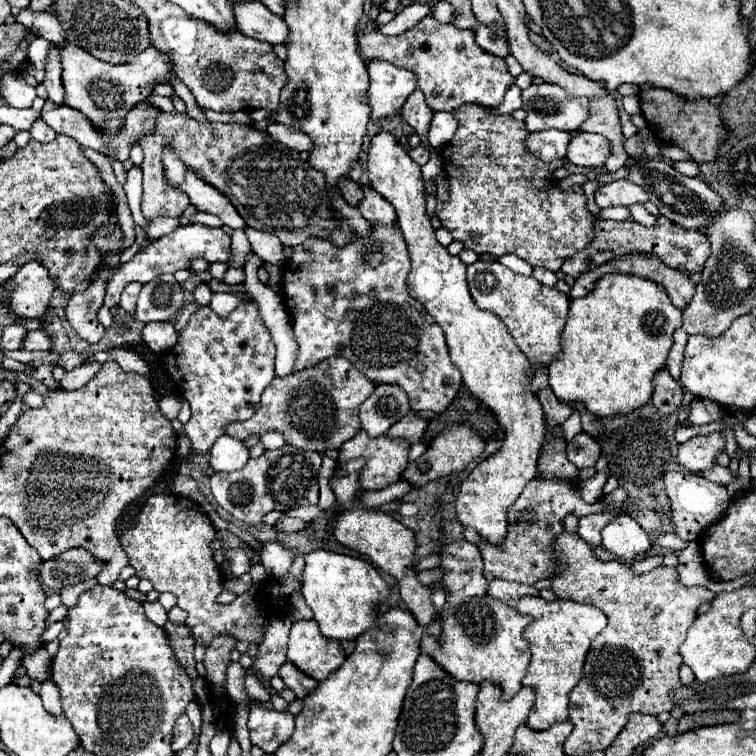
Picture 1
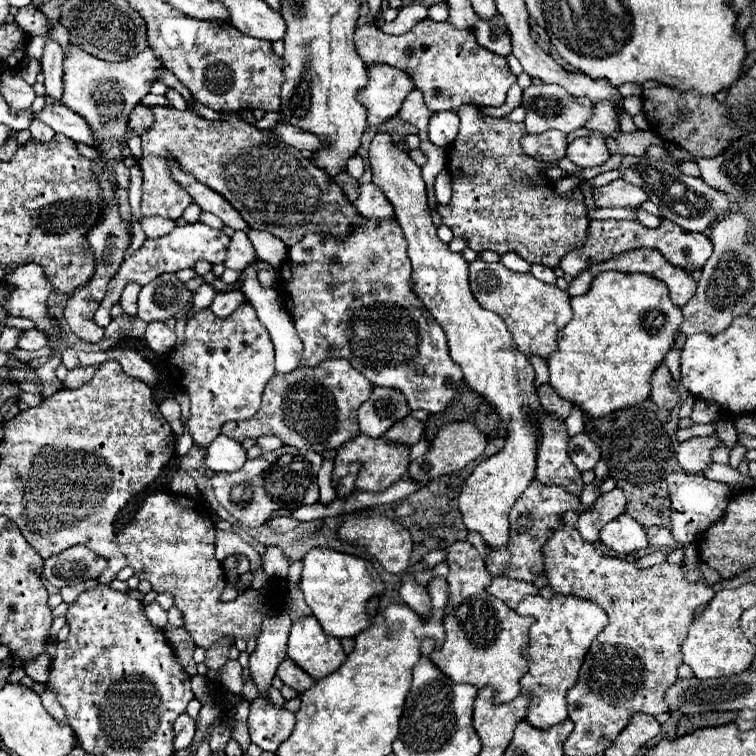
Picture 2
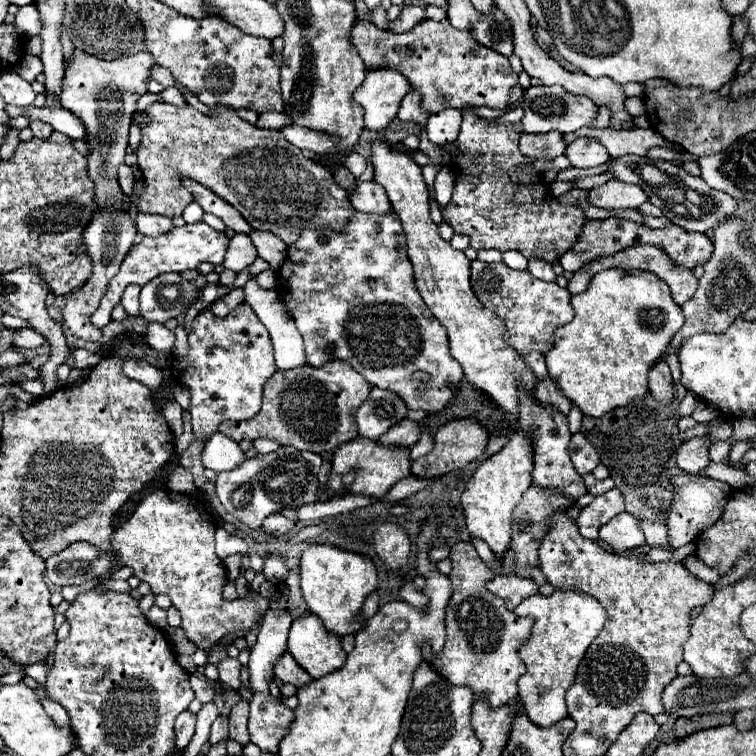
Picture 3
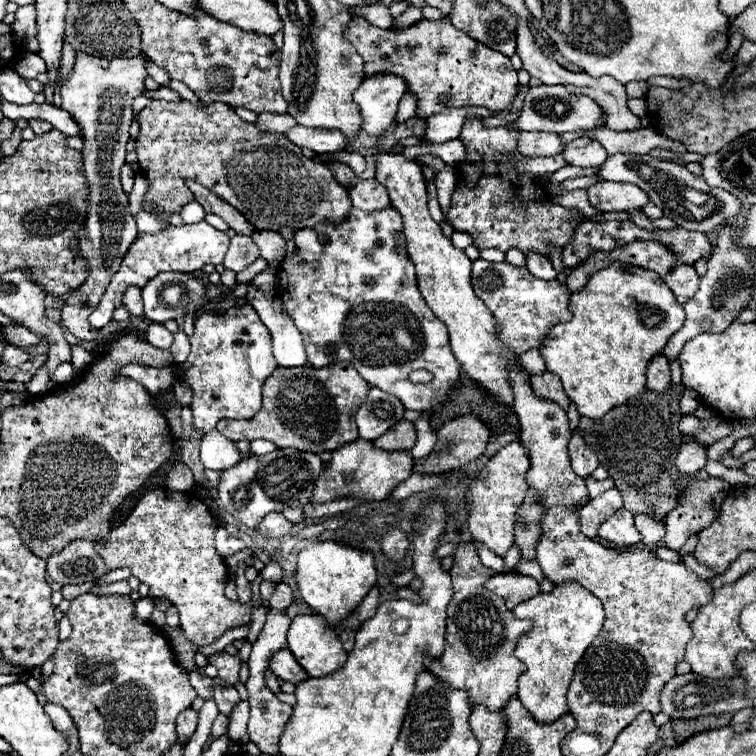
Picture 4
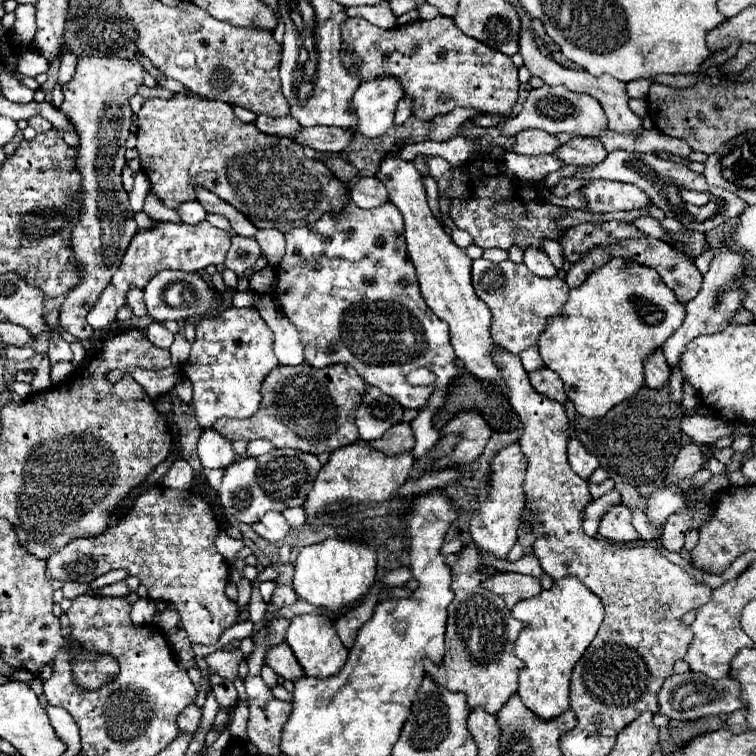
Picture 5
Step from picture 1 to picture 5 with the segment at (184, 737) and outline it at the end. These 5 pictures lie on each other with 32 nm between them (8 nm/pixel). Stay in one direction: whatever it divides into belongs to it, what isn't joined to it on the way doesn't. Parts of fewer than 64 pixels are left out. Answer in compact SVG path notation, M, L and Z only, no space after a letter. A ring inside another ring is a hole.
M190 704L188 708L184 708L184 712L180 712L178 726L184 732L194 732L198 728L200 720L202 720L202 708L196 704Z

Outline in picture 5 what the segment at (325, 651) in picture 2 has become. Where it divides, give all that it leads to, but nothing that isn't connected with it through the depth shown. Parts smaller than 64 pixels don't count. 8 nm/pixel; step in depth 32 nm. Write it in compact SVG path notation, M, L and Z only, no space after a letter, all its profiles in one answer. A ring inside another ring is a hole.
M300 614L290 620L288 632L286 632L286 642L290 644L296 660L304 668L306 676L312 678L328 678L336 672L342 670L342 666L348 660L348 648L342 644L338 638L338 632L334 628L334 622L328 616L310 616L310 614Z

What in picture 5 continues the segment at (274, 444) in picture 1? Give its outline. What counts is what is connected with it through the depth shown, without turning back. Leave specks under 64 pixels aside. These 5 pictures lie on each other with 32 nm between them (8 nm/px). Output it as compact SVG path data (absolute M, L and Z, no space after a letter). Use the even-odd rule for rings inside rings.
M252 440L248 442L248 450L246 450L246 456L250 458L256 458L256 456L262 456L266 452L274 450L274 446L268 442L268 440Z

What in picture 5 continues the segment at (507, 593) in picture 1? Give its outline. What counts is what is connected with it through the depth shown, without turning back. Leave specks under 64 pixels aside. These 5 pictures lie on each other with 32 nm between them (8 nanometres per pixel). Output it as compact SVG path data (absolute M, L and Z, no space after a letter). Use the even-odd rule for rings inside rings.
M500 572L490 580L484 580L484 588L496 592L504 598L506 606L512 608L518 600L536 596L542 590L542 584L534 576L526 574L514 574L514 572Z

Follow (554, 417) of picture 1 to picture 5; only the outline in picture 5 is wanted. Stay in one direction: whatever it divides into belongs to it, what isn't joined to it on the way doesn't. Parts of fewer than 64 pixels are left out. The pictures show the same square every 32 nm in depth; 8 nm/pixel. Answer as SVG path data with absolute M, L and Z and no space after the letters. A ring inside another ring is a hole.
M544 366L544 368L538 368L538 370L530 372L530 382L536 388L536 392L540 392L540 394L544 394L544 396L548 396L552 400L558 400L558 402L566 400L562 380L550 368Z

